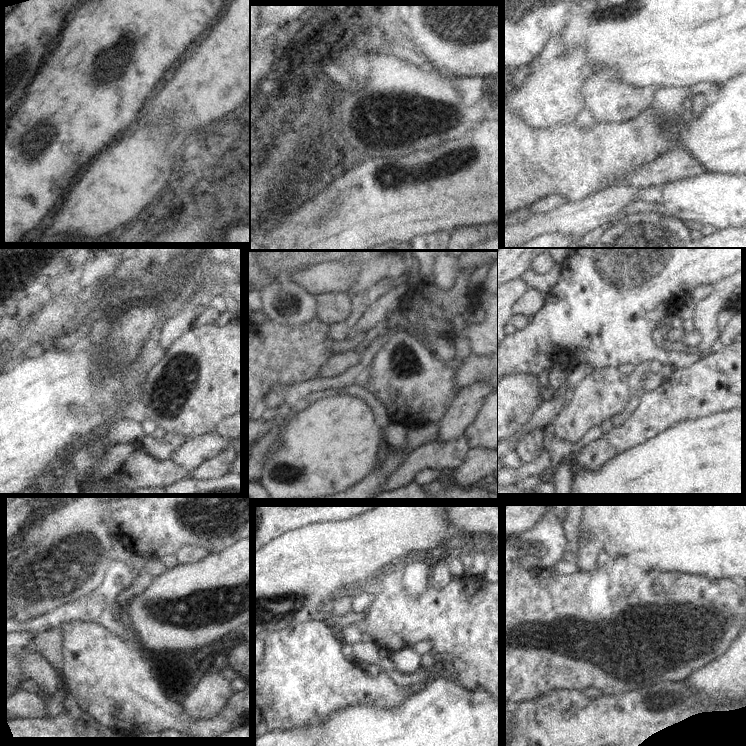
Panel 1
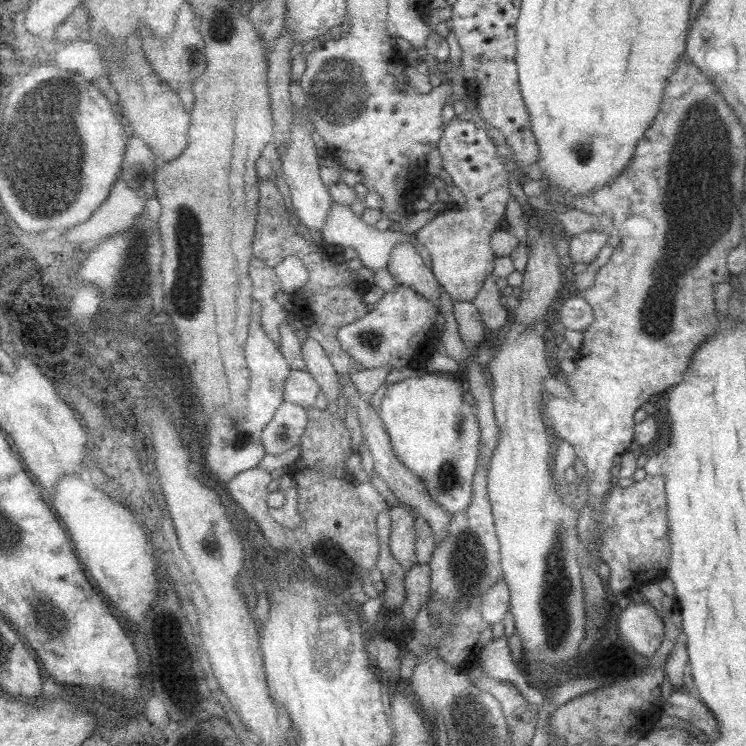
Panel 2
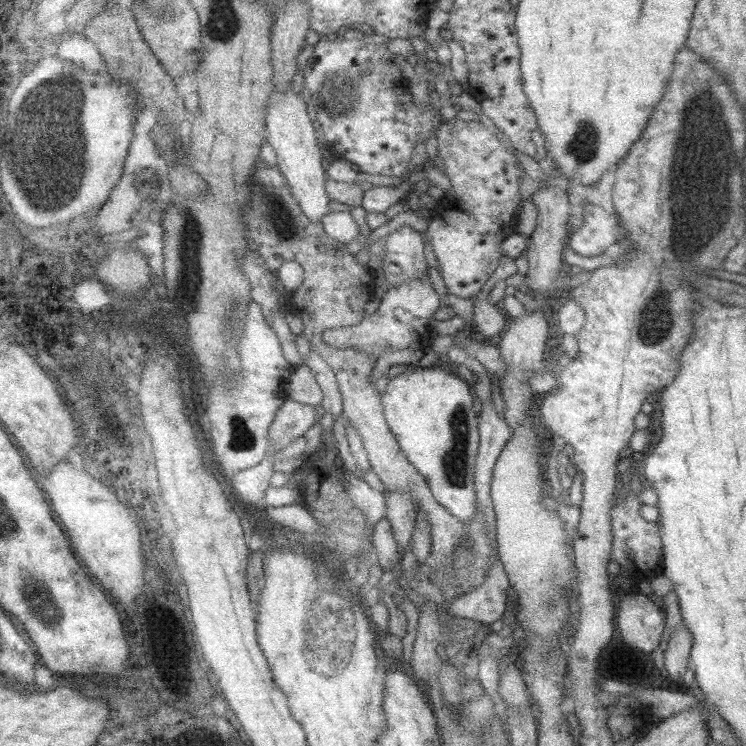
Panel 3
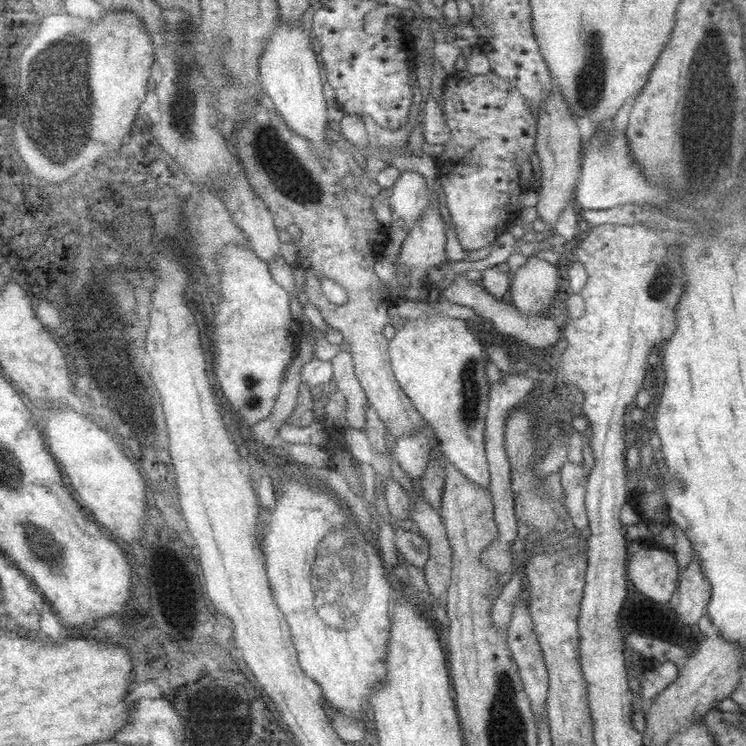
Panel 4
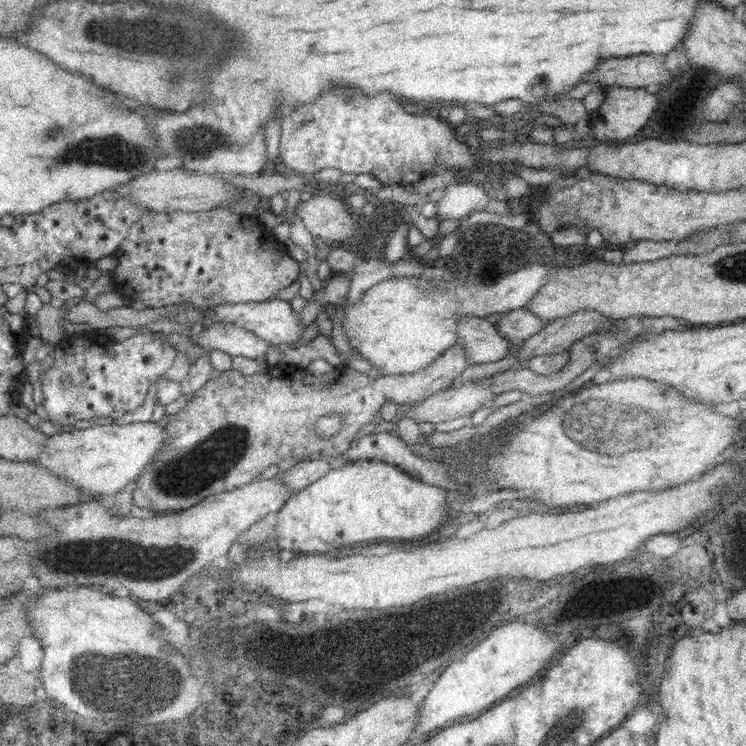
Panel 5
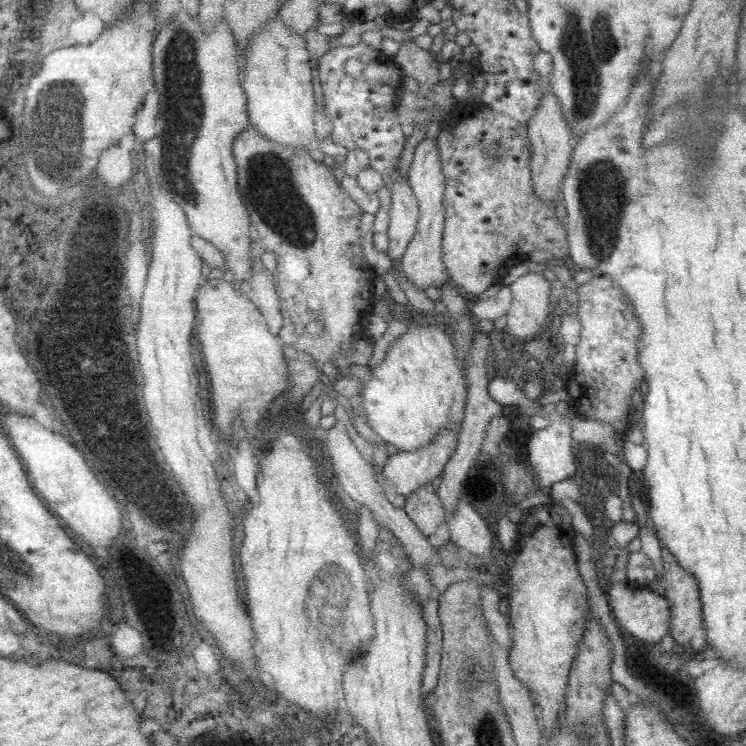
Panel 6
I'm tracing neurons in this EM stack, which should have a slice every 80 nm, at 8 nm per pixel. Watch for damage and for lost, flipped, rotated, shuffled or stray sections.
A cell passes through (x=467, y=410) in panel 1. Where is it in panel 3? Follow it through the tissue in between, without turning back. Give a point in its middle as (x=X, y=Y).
(x=404, y=262)

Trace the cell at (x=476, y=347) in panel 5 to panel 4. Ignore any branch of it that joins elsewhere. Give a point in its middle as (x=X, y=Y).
(x=414, y=453)

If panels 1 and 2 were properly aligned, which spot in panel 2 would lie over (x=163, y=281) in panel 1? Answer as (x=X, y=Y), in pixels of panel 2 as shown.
(x=232, y=540)

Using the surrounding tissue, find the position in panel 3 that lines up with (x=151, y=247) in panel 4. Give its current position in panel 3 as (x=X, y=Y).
(x=143, y=288)

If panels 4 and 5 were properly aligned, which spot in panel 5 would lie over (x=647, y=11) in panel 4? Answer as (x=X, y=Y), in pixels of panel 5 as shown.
(x=66, y=95)

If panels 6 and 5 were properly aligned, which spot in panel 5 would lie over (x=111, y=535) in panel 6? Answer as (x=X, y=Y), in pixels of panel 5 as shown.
(x=527, y=640)

